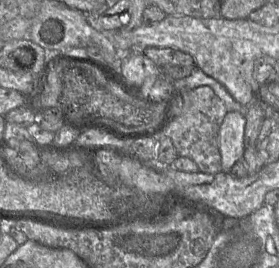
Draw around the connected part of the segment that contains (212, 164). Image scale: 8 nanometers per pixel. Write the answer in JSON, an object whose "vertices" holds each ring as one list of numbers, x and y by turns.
{"vertices":[[200,86,182,91,170,101,170,115,161,135,169,137,181,157,192,159,200,172,216,174,222,171,219,151,219,131,225,115,228,113,224,102,209,86]]}

